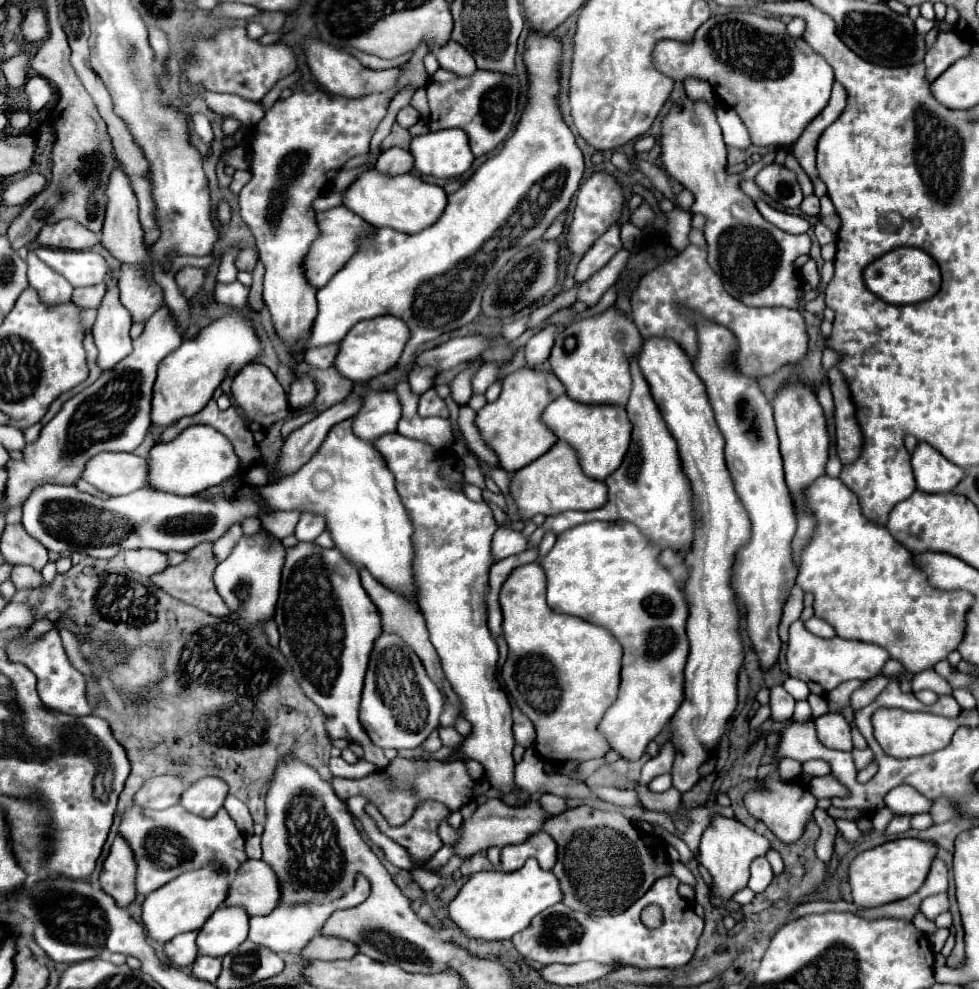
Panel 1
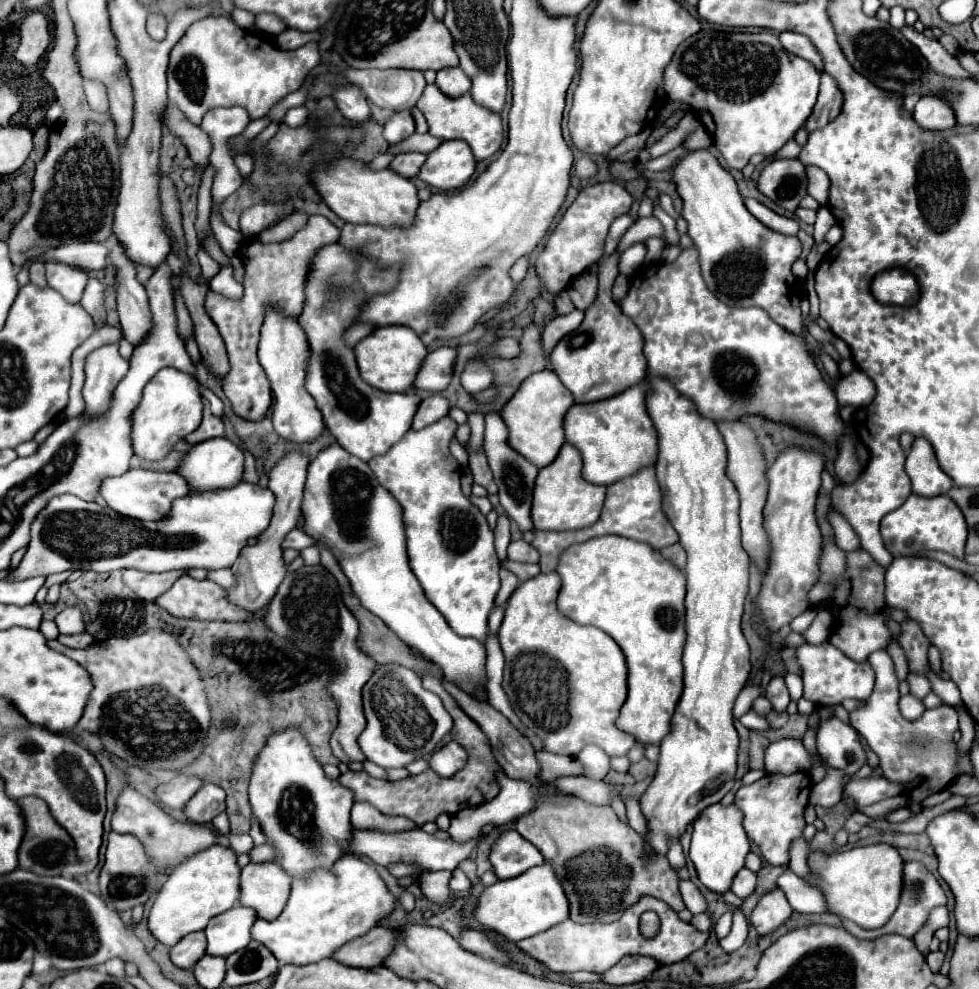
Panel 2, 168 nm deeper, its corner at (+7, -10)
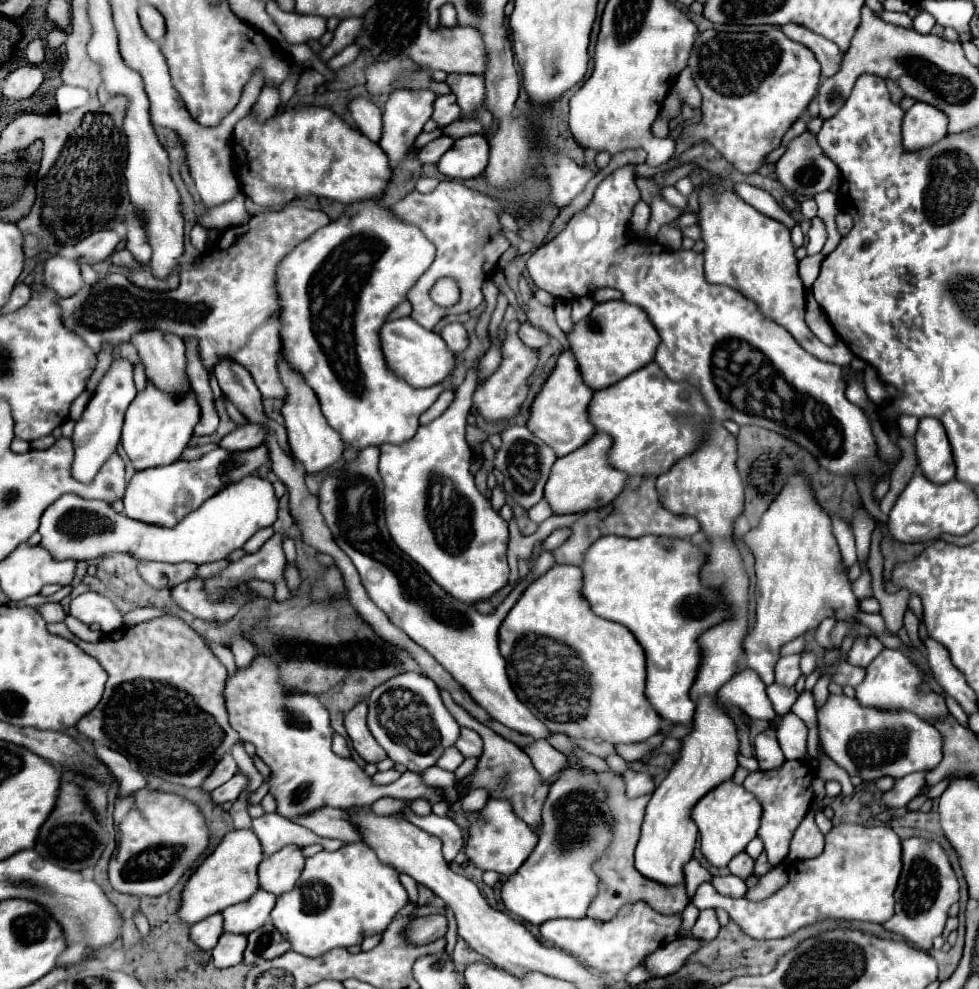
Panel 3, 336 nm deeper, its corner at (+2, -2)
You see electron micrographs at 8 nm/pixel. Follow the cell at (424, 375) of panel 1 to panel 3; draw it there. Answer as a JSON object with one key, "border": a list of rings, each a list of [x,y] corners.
{"border":[[[457,322],[447,324],[447,326],[441,330],[441,338],[443,338],[445,344],[449,346],[449,350],[455,352],[455,354],[461,352],[461,350],[465,350],[467,344],[469,344],[465,326],[463,326],[463,324],[457,324]]]}

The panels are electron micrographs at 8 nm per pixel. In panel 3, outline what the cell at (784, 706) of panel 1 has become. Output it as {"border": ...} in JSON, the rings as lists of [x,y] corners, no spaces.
{"border":[[[791,654],[791,656],[779,658],[779,662],[775,666],[775,682],[783,684],[783,686],[795,686],[797,678],[801,676],[799,660],[801,660],[801,654]]]}

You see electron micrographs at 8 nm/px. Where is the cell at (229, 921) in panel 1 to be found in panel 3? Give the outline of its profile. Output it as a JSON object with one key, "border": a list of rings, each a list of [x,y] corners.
{"border":[[[259,890],[249,900],[225,908],[223,910],[225,930],[233,934],[249,934],[261,928],[269,920],[269,914],[275,908],[275,902],[277,902],[275,894]]]}

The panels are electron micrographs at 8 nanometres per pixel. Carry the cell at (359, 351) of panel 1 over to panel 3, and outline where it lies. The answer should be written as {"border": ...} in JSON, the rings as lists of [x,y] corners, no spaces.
{"border":[[[399,318],[385,322],[381,328],[381,346],[385,360],[393,368],[393,372],[415,388],[441,384],[447,376],[453,374],[457,366],[455,354],[447,348],[443,338],[431,330],[421,328],[413,318]]]}

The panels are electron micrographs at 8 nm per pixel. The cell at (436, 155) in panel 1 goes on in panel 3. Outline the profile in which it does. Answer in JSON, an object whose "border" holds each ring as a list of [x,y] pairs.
{"border":[[[473,134],[455,140],[453,148],[441,156],[437,168],[441,174],[457,180],[467,180],[483,174],[489,162],[489,142],[485,136]]]}

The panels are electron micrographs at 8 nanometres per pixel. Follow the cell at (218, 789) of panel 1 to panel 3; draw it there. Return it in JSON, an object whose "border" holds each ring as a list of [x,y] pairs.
{"border":[[[237,772],[237,776],[233,776],[233,780],[225,782],[221,788],[213,790],[211,796],[213,796],[213,802],[215,804],[225,804],[225,802],[233,802],[237,800],[237,796],[249,786],[249,778],[241,772]]]}

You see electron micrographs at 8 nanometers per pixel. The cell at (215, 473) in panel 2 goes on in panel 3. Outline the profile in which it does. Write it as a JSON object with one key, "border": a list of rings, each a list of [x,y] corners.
{"border":[[[245,424],[237,426],[231,434],[221,440],[221,448],[229,450],[249,450],[253,446],[261,446],[267,438],[267,430],[261,424]]]}

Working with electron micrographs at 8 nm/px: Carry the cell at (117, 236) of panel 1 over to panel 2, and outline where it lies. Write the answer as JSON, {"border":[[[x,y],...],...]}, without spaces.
{"border":[[[112,238],[112,248],[108,254],[110,264],[116,268],[116,294],[118,294],[118,314],[124,338],[134,346],[150,330],[150,308],[146,288],[136,278],[136,266],[126,256],[124,246]]]}

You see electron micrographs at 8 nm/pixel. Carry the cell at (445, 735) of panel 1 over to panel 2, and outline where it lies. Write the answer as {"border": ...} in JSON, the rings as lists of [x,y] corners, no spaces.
{"border":[[[448,742],[446,746],[442,746],[440,750],[436,750],[430,756],[428,764],[430,764],[430,768],[436,774],[452,776],[452,774],[456,774],[466,764],[466,760],[468,760],[466,750],[460,744],[456,744],[456,742]]]}

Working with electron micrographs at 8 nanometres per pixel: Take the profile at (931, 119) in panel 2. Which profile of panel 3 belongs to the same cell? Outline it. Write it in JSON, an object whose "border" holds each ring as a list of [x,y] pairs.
{"border":[[[915,102],[903,118],[903,146],[907,152],[917,152],[933,146],[947,134],[945,114],[929,104]]]}

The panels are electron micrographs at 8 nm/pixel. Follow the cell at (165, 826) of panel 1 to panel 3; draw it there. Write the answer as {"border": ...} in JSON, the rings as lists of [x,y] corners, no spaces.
{"border":[[[95,746],[95,754],[97,754],[97,758],[101,758],[105,762],[105,766],[119,780],[121,796],[133,794],[133,792],[137,792],[137,790],[147,786],[147,780],[141,774],[141,770],[137,766],[133,766],[129,762],[129,758],[125,758],[121,752],[115,752],[115,750],[107,748],[107,746]]]}

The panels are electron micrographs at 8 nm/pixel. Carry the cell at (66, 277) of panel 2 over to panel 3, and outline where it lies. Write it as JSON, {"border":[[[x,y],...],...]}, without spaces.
{"border":[[[49,256],[45,260],[45,286],[55,290],[57,296],[73,296],[83,288],[83,278],[79,264],[75,260],[67,260],[63,256]]]}

